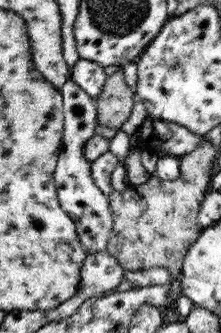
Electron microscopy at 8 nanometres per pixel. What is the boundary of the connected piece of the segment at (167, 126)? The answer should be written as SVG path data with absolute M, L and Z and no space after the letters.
M148 114L133 135L135 141L132 148L137 151L166 153L177 158L192 152L203 141L203 136L192 134L183 126L158 120Z

